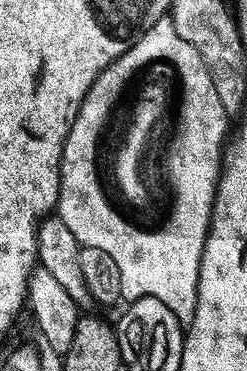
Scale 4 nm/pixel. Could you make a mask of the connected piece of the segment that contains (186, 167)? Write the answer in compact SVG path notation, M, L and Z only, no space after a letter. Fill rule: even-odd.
M168 18L158 20L124 55L116 57L109 68L98 75L96 82L92 82L88 90L78 116L71 122L70 132L66 136L62 151L62 181L58 191L56 214L64 222L64 226L72 230L72 234L82 248L100 250L108 254L112 262L116 262L116 270L119 271L120 276L120 290L150 288L150 280L174 280L174 276L182 272L182 268L174 268L178 260L200 260L202 257L204 242L210 231L210 215L214 209L214 194L218 190L219 174L219 172L210 172L210 176L202 176L202 126L206 126L206 122L228 122L228 113L224 110L224 106L220 106L220 98L216 94L216 89L212 87L212 78L208 78L208 70L200 54L196 54L196 50L192 50L192 46L188 46L188 42L180 38L180 34L176 34L176 26ZM150 56L170 56L170 60L178 60L178 68L182 68L182 80L186 80L182 148L174 148L174 156L170 160L170 164L174 164L174 184L178 184L178 212L174 212L174 224L170 224L166 232L158 232L158 236L142 236L142 232L134 232L134 228L126 228L126 224L122 224L122 220L118 220L118 216L114 216L114 212L110 212L110 208L102 204L102 196L98 196L98 184L94 184L94 136L98 136L98 124L102 124L102 116L106 116L106 108L110 108L110 100L118 96L118 88L122 88L122 80L126 80L126 76L130 76L130 72L134 72L134 68L138 68L142 60L150 60Z

